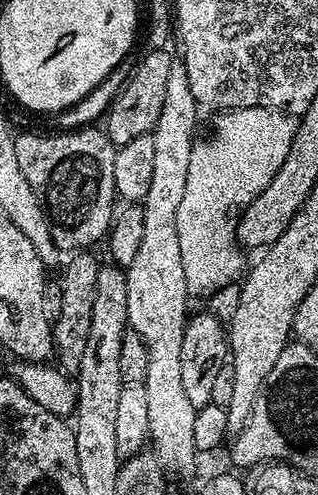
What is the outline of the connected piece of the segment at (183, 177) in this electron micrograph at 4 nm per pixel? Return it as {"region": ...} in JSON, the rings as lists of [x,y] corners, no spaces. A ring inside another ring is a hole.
{"region":[[[174,59],[167,78],[163,108],[159,110],[159,123],[155,123],[151,134],[155,143],[155,168],[151,174],[151,188],[147,190],[141,205],[143,243],[139,243],[139,252],[125,269],[128,328],[143,339],[145,354],[149,357],[143,386],[147,395],[151,452],[162,466],[170,470],[173,468],[177,473],[187,472],[193,465],[193,457],[198,456],[194,438],[198,410],[191,407],[183,391],[181,370],[181,352],[187,324],[185,308],[191,302],[191,294],[183,275],[177,230],[179,203],[183,203],[183,191],[187,191],[187,167],[191,167],[197,113],[199,106],[195,95],[191,95],[191,83],[187,83],[185,62]]]}

